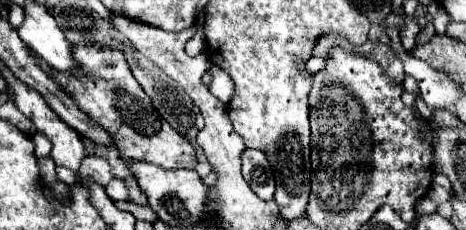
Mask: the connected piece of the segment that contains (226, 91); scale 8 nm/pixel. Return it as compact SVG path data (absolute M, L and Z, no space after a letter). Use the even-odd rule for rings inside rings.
M213 66L213 68L209 70L209 74L211 74L211 78L213 78L213 82L211 82L211 86L209 86L211 94L213 94L215 98L223 100L225 104L229 104L229 100L231 100L231 96L233 96L233 90L235 90L235 86L233 86L233 82L231 82L231 76L225 74L225 72L223 72L221 68L217 68L217 66Z

